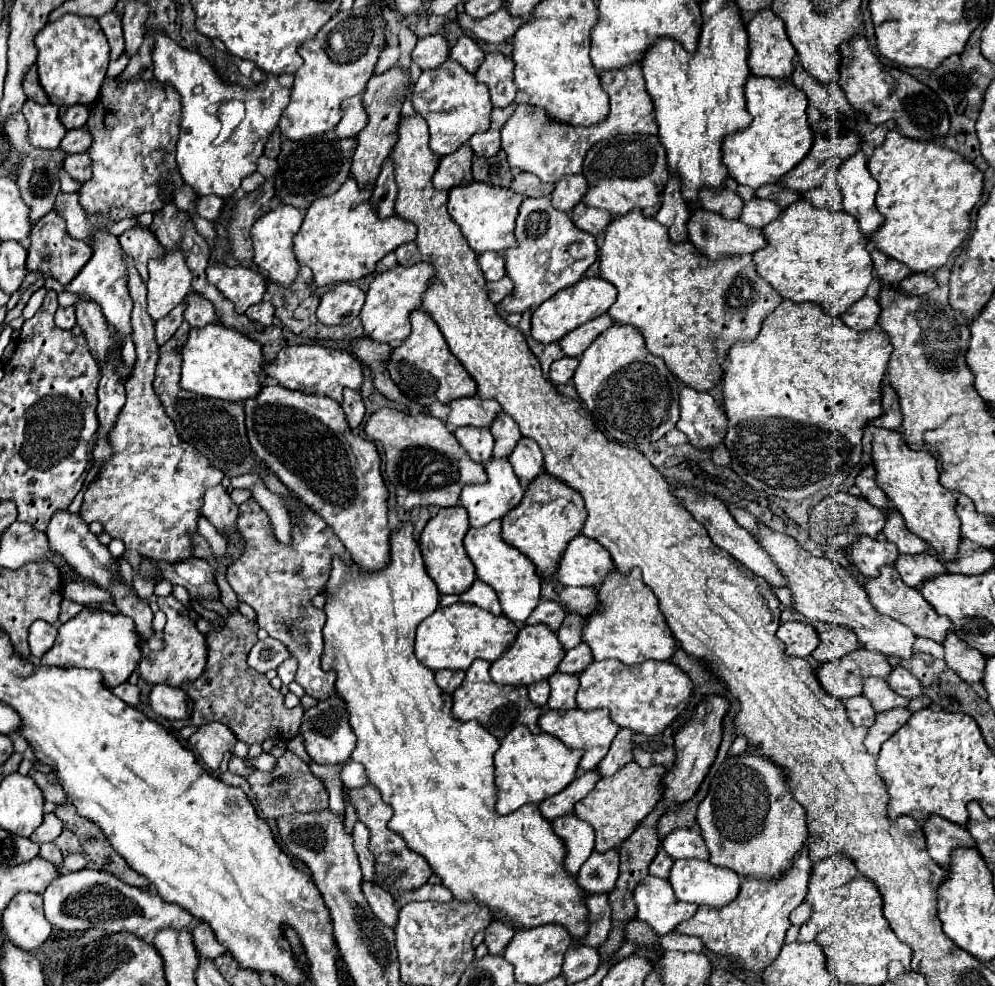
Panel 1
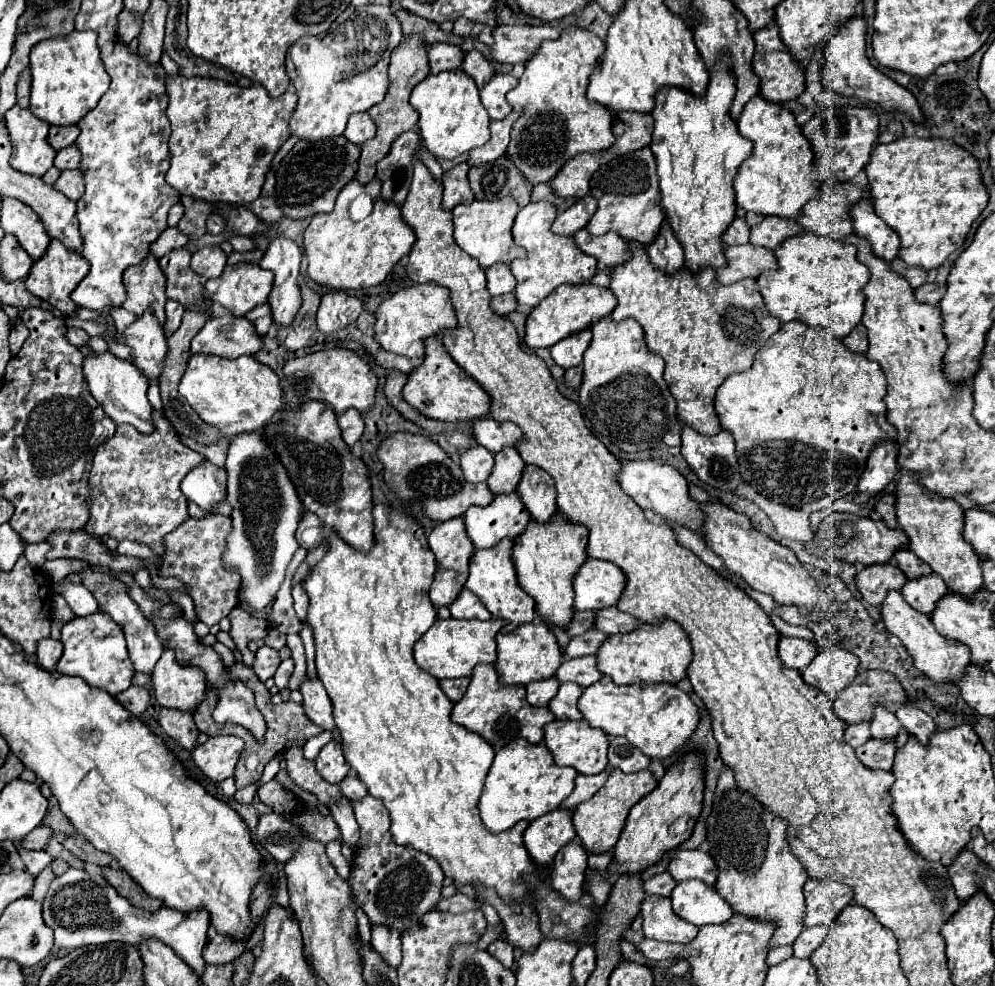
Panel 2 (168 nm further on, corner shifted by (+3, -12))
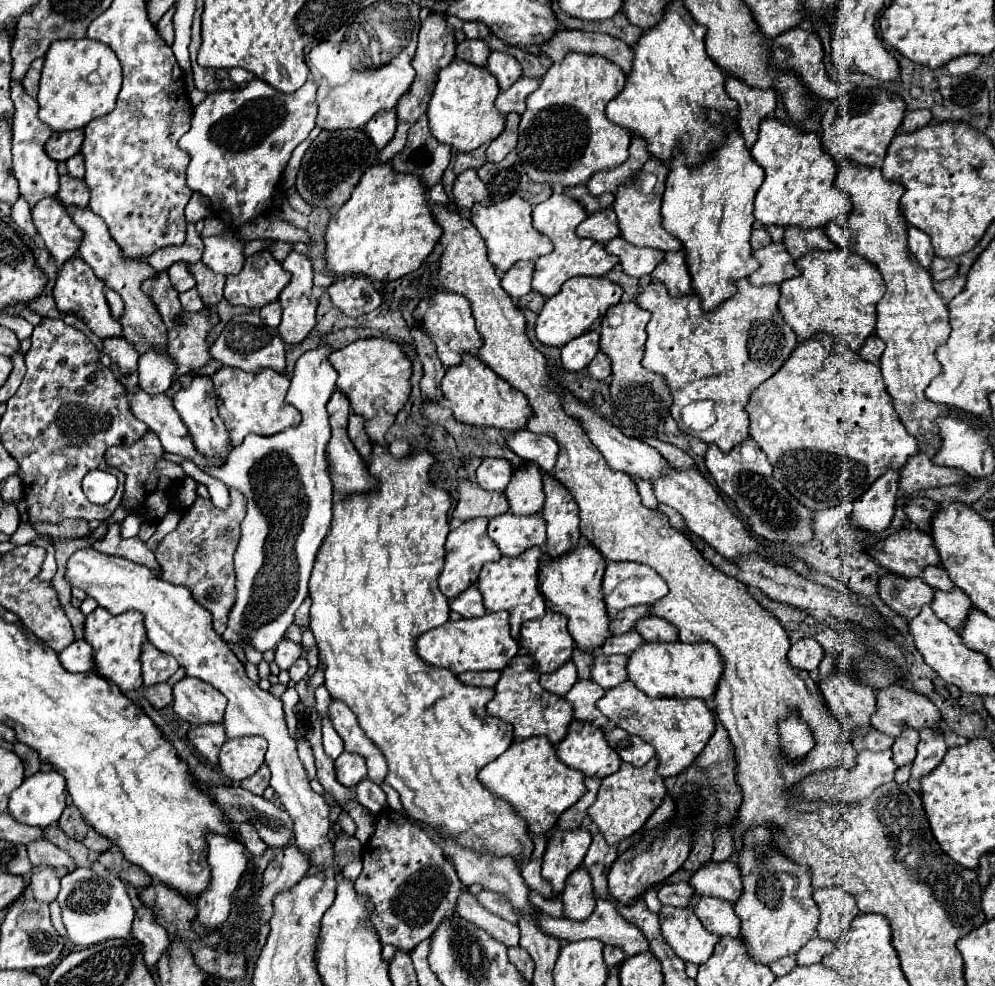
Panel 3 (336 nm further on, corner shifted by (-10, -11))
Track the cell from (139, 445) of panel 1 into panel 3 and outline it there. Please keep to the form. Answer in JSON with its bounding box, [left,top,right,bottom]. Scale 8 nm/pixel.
[107,433,185,519]

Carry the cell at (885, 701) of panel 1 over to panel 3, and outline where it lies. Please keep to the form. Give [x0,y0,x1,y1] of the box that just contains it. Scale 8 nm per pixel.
[891,731,919,767]

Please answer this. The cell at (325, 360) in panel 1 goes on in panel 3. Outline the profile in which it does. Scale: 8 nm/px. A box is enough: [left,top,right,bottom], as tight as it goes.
[331,337,411,419]

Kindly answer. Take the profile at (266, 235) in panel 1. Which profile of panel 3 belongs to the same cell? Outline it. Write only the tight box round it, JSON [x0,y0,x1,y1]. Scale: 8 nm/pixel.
[277,251,317,345]

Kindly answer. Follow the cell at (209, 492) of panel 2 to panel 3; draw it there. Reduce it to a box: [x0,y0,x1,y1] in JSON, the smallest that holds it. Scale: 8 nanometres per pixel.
[173,375,229,457]

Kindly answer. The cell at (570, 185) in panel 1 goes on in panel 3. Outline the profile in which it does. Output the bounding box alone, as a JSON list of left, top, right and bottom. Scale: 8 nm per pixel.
[577,209,621,245]

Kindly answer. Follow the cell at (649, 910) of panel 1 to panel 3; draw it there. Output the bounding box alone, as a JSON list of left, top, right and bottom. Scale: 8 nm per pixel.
[659,907,721,967]

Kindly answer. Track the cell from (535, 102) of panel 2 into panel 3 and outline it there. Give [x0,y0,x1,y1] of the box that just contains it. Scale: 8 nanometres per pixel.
[517,51,631,187]

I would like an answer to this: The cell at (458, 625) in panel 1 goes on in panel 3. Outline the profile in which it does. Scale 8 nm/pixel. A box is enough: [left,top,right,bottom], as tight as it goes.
[417,611,519,675]

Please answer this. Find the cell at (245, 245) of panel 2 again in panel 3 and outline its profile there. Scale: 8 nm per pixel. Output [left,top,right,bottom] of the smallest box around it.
[269,241,293,263]

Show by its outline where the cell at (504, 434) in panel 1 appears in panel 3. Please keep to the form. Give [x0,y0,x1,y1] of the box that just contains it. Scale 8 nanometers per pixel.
[507,465,543,515]

